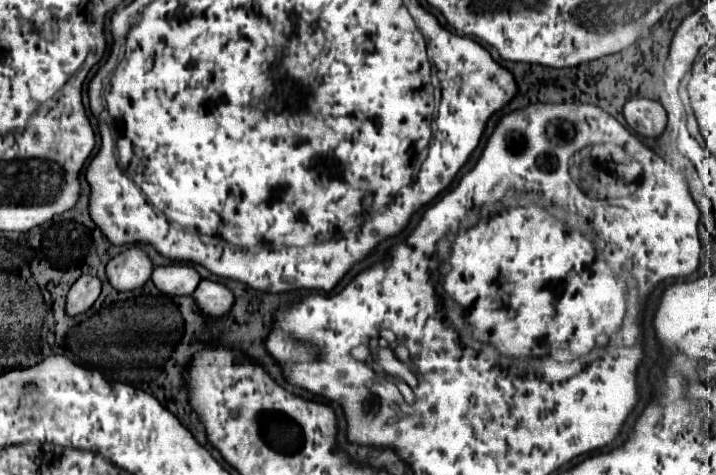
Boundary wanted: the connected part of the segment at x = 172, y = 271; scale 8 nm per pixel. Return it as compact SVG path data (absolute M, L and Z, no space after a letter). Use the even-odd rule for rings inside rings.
M170 264L170 266L158 266L152 272L154 286L170 296L190 296L192 290L196 290L200 276L192 266L186 264Z

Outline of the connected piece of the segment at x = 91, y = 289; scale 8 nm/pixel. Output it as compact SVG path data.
M94 276L78 278L66 296L66 314L78 316L84 314L100 294L100 280Z

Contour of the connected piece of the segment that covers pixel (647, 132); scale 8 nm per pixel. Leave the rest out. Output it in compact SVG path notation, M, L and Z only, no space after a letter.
M634 98L624 104L626 124L644 138L658 138L666 128L666 110L660 102Z

